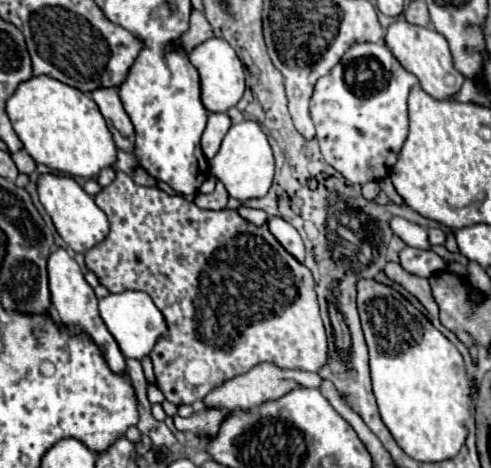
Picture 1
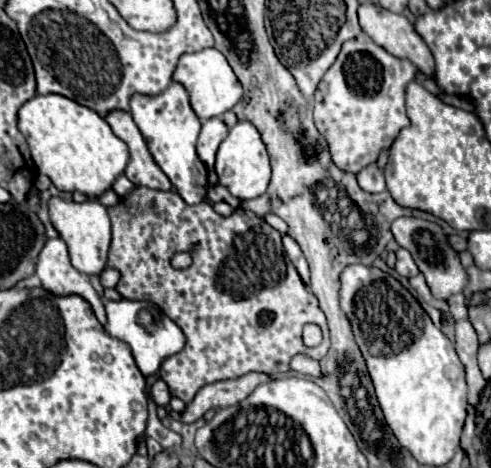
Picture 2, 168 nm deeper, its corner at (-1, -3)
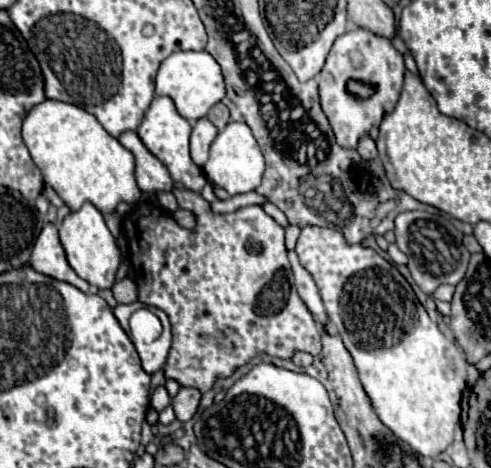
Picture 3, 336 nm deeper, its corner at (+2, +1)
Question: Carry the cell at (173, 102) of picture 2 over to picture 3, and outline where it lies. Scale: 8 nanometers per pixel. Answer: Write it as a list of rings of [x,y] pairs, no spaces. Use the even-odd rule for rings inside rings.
[[[154,96],[148,112],[142,118],[142,124],[136,130],[136,134],[140,136],[144,146],[168,168],[168,172],[176,184],[182,184],[186,190],[192,190],[192,192],[202,192],[202,188],[206,184],[206,176],[204,176],[202,168],[196,166],[190,158],[190,150],[188,150],[190,132],[192,132],[190,122],[178,114],[172,98],[168,98],[168,96]]]

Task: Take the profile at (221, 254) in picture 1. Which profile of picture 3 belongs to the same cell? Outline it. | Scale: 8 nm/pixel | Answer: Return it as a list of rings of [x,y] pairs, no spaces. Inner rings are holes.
[[[174,188],[172,194],[176,196],[180,210],[194,214],[194,232],[182,228],[170,212],[142,200],[132,204],[128,218],[124,216],[120,224],[128,242],[138,300],[146,306],[164,310],[172,324],[174,340],[164,364],[164,376],[176,380],[180,386],[210,392],[218,380],[230,378],[236,368],[248,364],[254,356],[268,354],[288,360],[298,350],[312,356],[320,354],[320,326],[296,292],[294,274],[284,246],[284,228],[266,216],[258,204],[238,208],[232,214],[214,214],[210,204],[196,192]]]

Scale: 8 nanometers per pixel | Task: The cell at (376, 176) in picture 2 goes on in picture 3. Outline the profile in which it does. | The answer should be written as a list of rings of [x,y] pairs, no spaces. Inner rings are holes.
[[[366,136],[366,138],[362,138],[360,142],[358,142],[358,148],[356,148],[356,152],[364,158],[364,160],[374,160],[376,156],[378,156],[378,150],[376,150],[376,144],[374,144],[374,140],[370,138],[370,136]]]

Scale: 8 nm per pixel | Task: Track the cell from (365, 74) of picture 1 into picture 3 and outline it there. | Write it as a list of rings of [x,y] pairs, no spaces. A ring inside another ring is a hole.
[[[352,28],[336,38],[326,64],[316,78],[320,86],[320,106],[330,122],[330,128],[334,130],[338,146],[354,150],[358,148],[360,138],[368,136],[372,128],[380,126],[384,116],[394,110],[400,98],[404,72],[404,58],[390,40],[374,36],[364,28]],[[350,82],[364,84],[368,88],[368,96],[352,94],[348,90]]]

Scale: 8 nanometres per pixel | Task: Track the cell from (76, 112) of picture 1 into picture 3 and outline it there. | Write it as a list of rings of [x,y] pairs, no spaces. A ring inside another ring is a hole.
[[[44,100],[36,104],[22,122],[22,138],[42,178],[66,202],[70,210],[78,210],[84,202],[92,202],[102,214],[118,206],[118,202],[136,202],[142,192],[134,180],[134,156],[102,124],[78,108],[60,100]]]

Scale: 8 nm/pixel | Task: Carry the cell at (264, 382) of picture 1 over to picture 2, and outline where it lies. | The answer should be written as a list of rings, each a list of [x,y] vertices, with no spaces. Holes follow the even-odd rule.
[[[251,372],[247,376],[235,378],[235,380],[225,380],[225,382],[213,382],[207,384],[195,394],[195,398],[185,406],[183,412],[173,412],[173,418],[185,424],[191,424],[199,420],[209,408],[227,408],[233,406],[235,402],[241,402],[247,398],[259,384],[267,382],[267,374]]]

